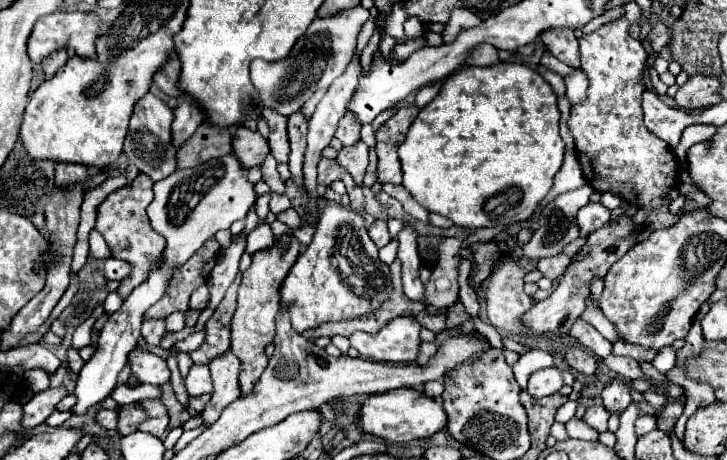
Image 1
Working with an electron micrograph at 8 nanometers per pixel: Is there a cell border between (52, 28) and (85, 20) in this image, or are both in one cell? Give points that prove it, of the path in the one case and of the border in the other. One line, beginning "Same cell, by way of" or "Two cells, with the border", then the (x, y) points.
Same cell, by way of (68, 30)

